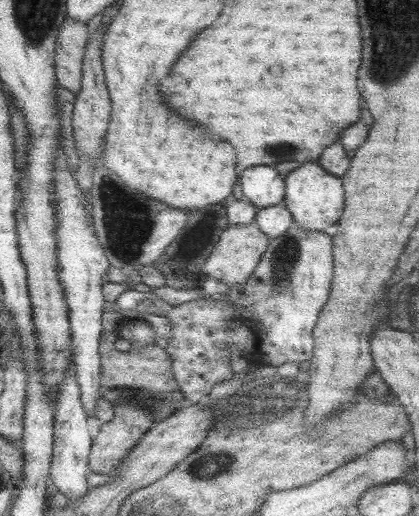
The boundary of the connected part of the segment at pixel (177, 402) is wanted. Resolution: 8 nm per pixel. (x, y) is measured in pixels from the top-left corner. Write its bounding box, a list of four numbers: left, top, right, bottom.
[99,332,185,424]

